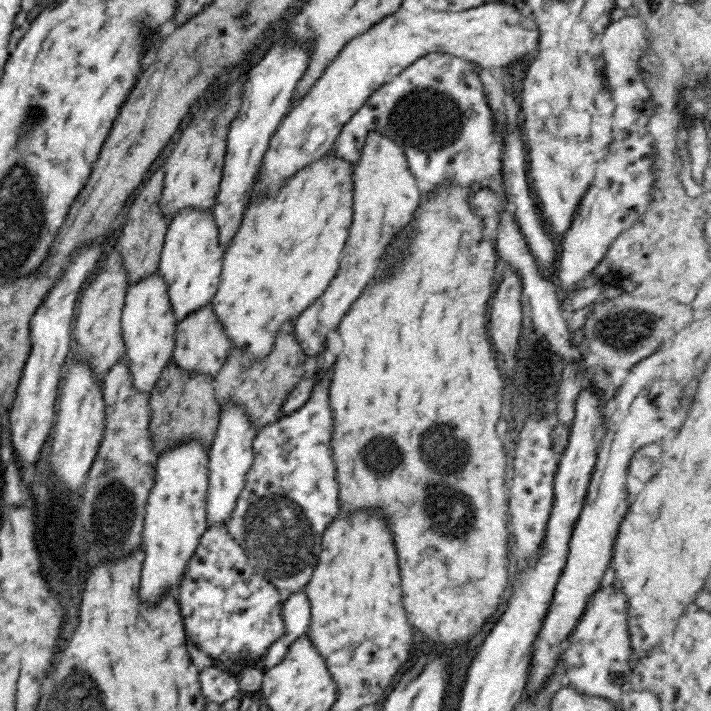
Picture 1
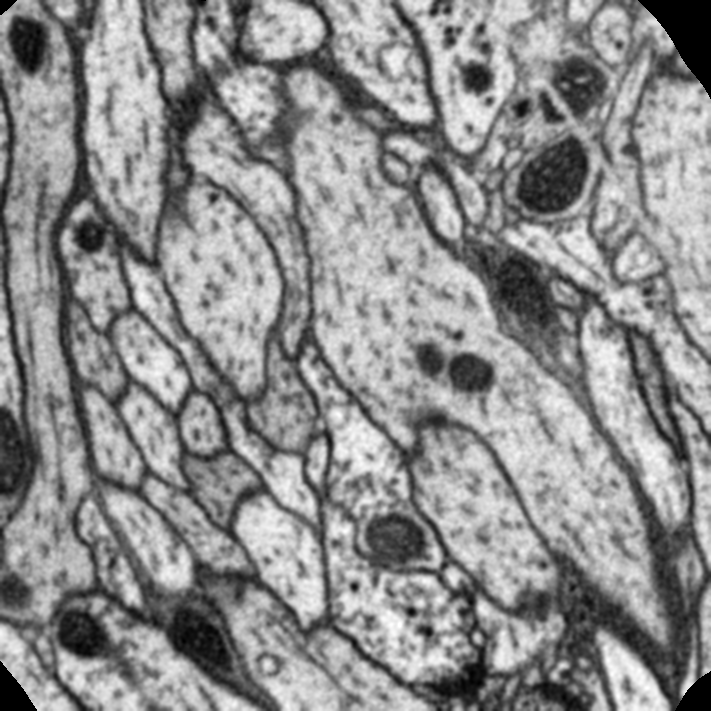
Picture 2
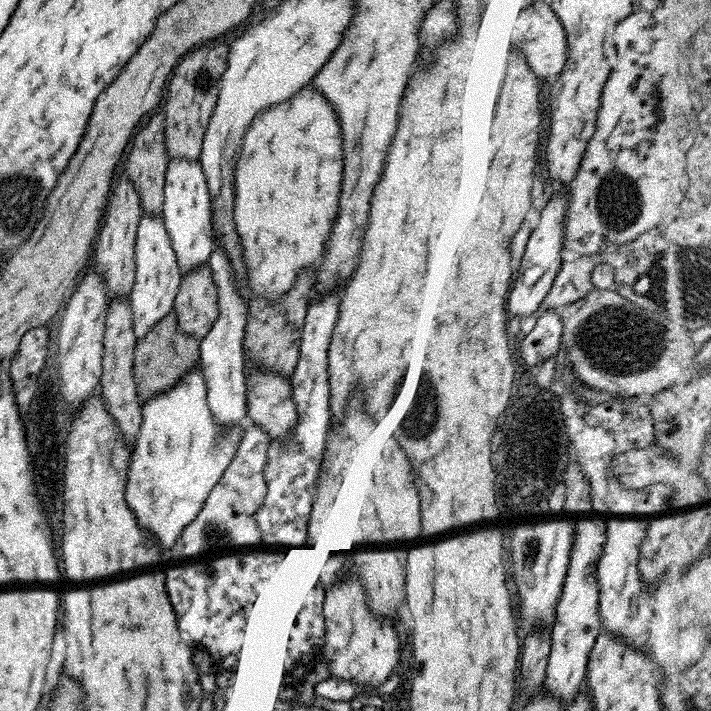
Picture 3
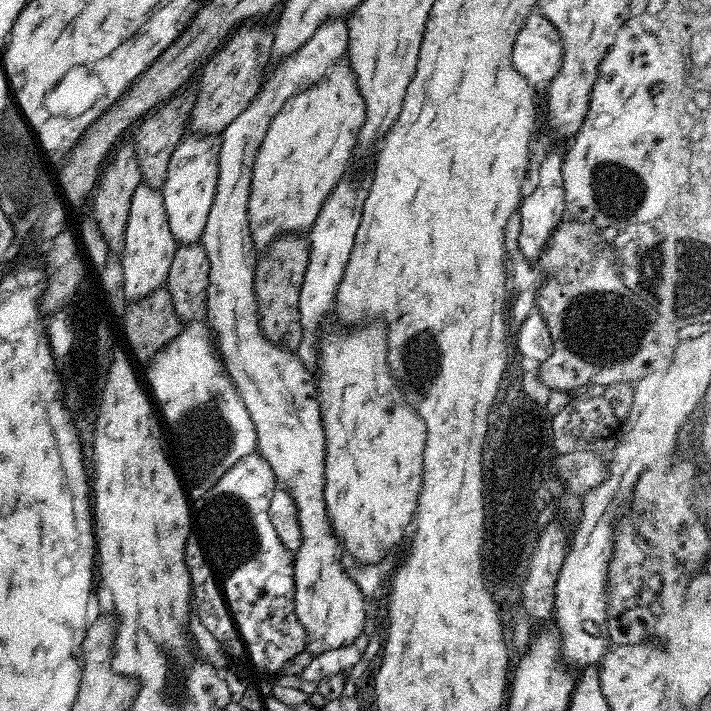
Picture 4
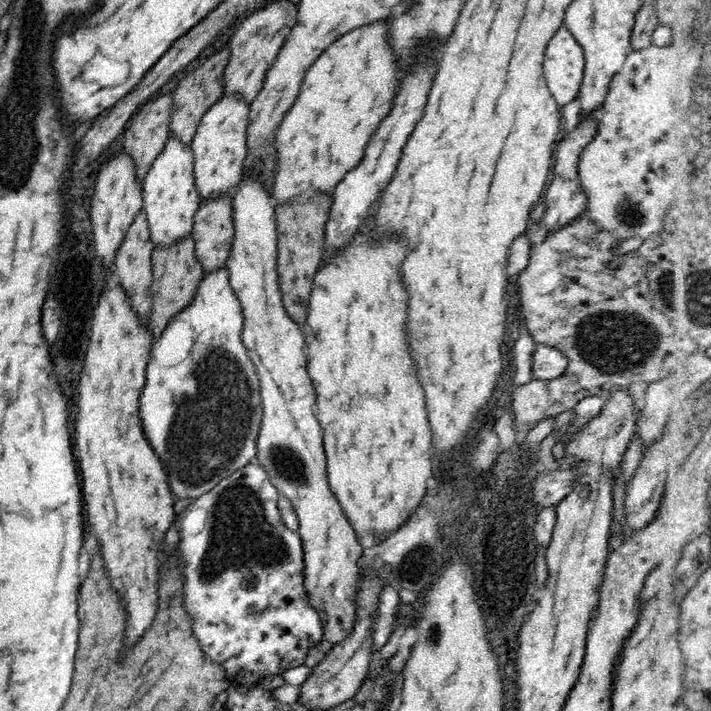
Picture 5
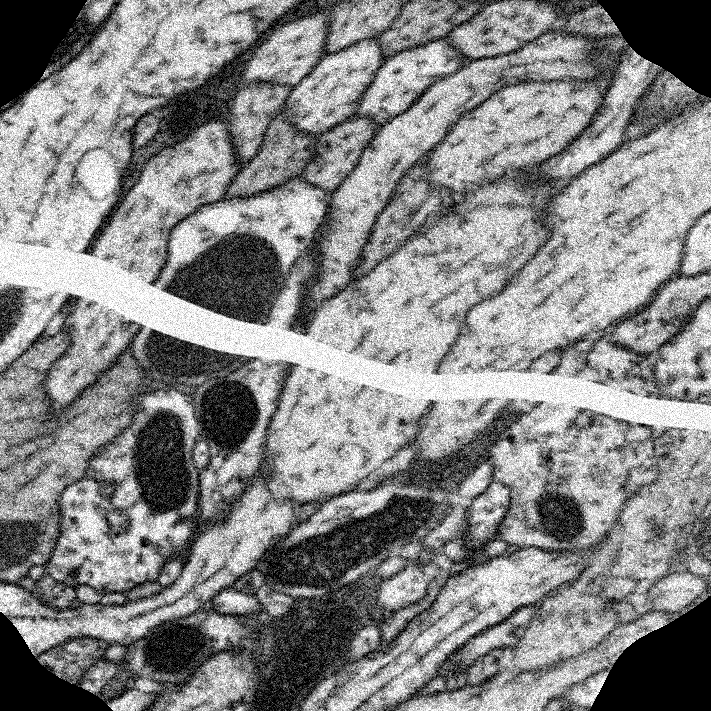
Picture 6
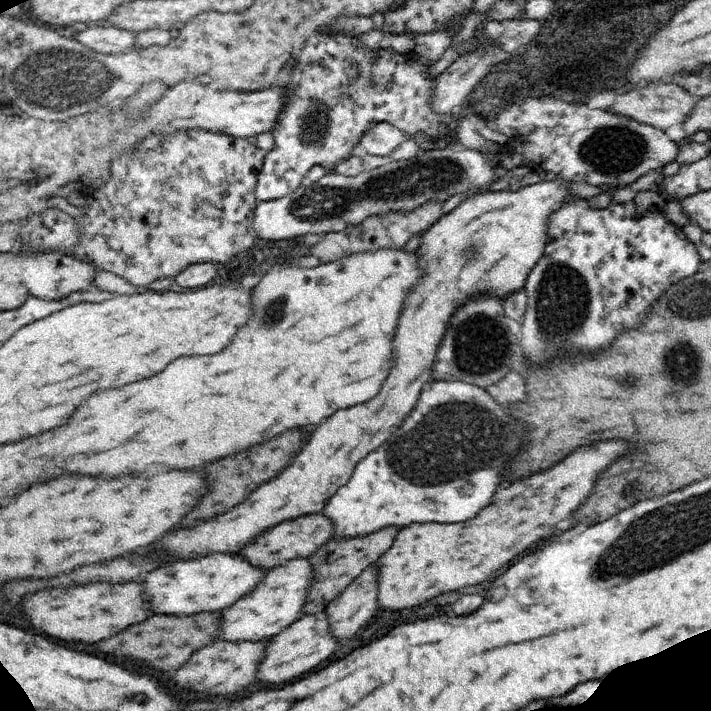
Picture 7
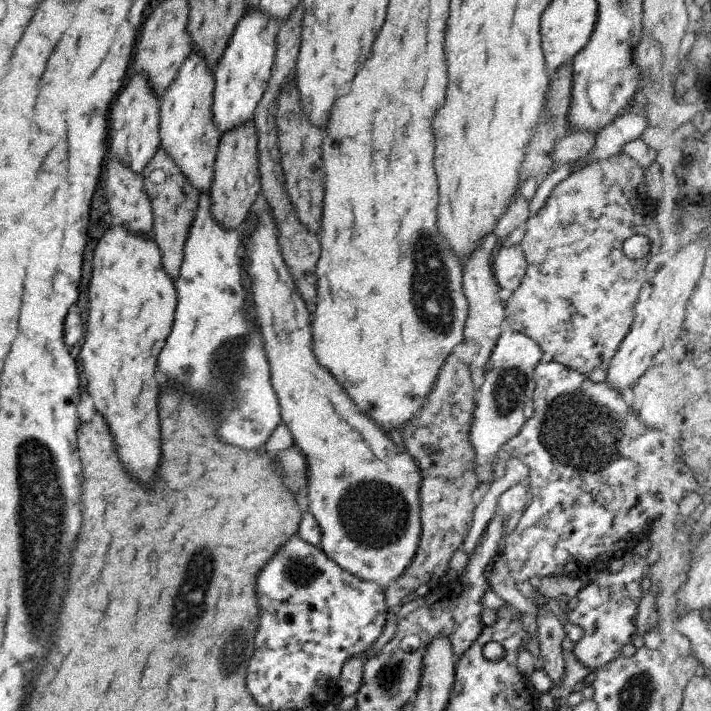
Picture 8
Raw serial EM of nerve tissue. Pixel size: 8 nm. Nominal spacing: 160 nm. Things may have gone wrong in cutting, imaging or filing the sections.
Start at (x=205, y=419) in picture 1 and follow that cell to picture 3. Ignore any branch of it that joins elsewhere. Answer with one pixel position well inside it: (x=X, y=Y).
(x=163, y=355)

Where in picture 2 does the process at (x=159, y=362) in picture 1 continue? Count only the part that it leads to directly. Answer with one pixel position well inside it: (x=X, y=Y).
(x=152, y=429)

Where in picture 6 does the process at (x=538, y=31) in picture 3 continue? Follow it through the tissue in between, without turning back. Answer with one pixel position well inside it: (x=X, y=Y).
(x=710, y=239)

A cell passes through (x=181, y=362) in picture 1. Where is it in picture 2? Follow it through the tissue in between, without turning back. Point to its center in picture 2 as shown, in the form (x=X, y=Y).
(x=201, y=432)

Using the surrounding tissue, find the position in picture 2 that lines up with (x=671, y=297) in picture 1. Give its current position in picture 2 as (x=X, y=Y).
(x=575, y=118)

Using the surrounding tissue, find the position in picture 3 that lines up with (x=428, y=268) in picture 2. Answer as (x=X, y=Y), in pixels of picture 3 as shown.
(x=474, y=345)

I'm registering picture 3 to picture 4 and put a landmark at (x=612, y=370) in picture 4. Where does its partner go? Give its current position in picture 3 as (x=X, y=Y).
(x=630, y=378)

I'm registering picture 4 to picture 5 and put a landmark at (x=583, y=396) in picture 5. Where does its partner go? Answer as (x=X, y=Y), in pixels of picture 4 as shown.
(x=572, y=385)

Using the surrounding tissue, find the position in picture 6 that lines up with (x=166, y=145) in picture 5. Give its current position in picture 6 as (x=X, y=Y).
(x=338, y=59)

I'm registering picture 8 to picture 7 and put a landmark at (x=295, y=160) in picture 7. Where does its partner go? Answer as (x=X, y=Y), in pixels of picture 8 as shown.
(x=555, y=403)

